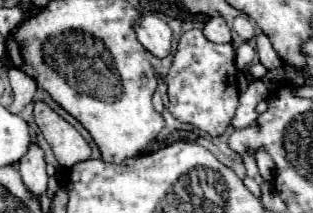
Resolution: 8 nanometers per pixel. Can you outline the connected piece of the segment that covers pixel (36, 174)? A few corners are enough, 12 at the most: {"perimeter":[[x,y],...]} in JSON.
{"perimeter":[[37,143],[17,165],[25,187],[47,191],[45,155]]}

